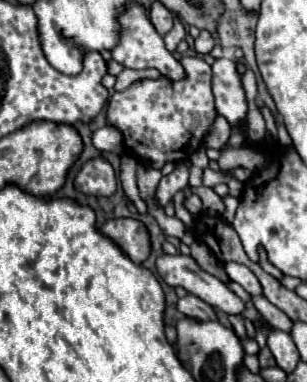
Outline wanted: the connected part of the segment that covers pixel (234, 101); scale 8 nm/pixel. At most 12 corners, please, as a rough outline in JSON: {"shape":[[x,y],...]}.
{"shape":[[233,60],[211,64],[215,108],[229,124],[247,114]]}

